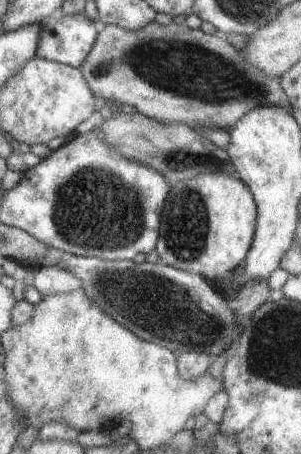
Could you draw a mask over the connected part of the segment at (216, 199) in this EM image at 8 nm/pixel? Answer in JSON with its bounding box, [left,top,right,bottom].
[154,173,255,279]

